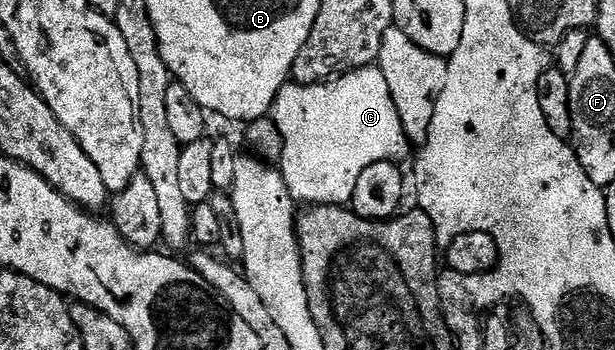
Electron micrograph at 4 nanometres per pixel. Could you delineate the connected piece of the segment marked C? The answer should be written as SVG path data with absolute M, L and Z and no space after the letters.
M378 65L338 75L325 83L305 85L288 81L277 93L269 115L280 130L283 142L277 167L283 172L285 185L299 205L342 207L350 204L353 189L357 189L357 181L369 165L377 165L377 161L403 161L413 151L413 144L406 137L397 106L389 93L389 81L385 81L385 73L381 73Z

